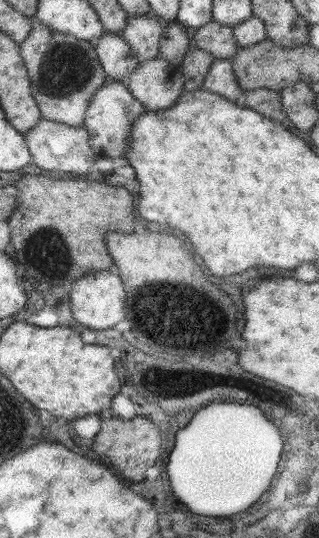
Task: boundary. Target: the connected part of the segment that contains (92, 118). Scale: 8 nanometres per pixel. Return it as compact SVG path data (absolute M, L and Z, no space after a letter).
M106 79L104 85L96 90L90 98L88 108L84 112L83 125L88 132L92 151L102 158L124 157L124 150L128 146L128 130L130 124L146 109L134 99L134 96L127 90L125 82L121 80Z

